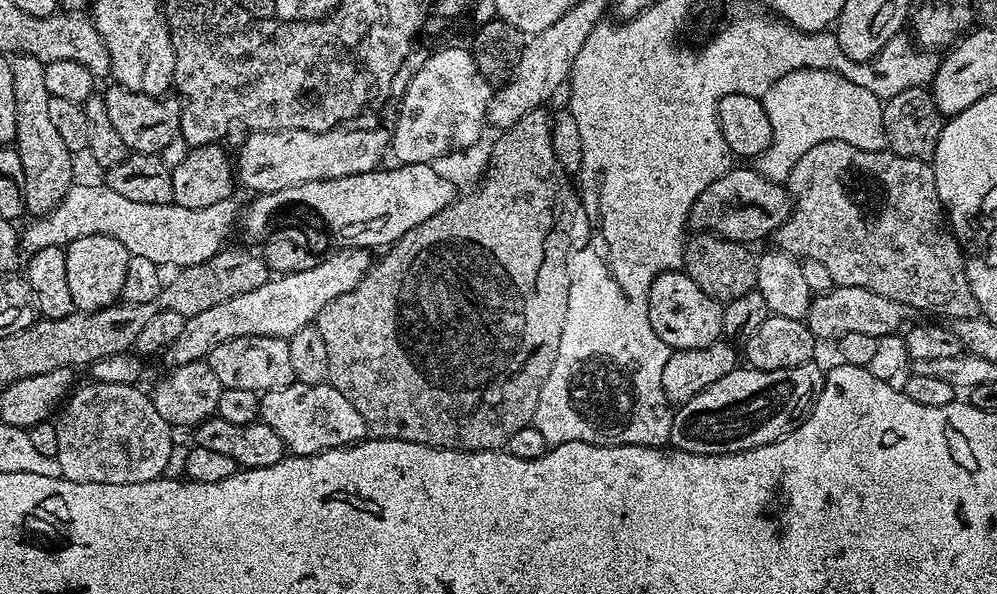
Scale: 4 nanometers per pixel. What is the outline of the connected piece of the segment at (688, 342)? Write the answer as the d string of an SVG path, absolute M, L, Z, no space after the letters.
M682 270L663 272L652 279L648 295L648 309L650 310L650 326L654 326L654 334L658 334L658 338L662 338L662 342L666 342L673 350L710 346L715 340L721 339L724 304L710 298L710 294L706 294L706 290L698 290L698 285Z

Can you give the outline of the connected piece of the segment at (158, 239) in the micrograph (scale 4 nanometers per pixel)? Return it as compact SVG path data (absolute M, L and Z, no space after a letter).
M73 183L68 192L45 216L37 216L29 219L29 224L22 228L22 248L25 253L31 254L38 250L46 250L46 246L58 246L64 248L73 244L78 238L90 238L90 234L102 234L122 242L126 246L129 256L138 258L150 258L157 266L169 264L172 270L189 268L198 262L206 262L214 258L221 248L229 243L228 235L232 232L232 227L237 227L238 212L236 216L235 199L229 198L222 202L214 202L214 206L202 206L201 208L187 208L177 204L151 204L150 202L133 202L131 198L126 198L123 194L118 194L118 190L110 190L107 183L100 184L80 184Z

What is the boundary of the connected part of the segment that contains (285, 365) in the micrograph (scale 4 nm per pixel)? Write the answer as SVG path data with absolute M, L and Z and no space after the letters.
M273 336L230 338L208 352L206 363L210 366L210 370L214 370L221 388L250 390L263 394L297 383L290 359L290 346L285 338Z

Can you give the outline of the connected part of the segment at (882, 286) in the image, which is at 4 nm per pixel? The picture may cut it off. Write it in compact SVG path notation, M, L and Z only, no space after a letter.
M837 140L818 142L794 162L786 187L792 198L792 212L774 233L774 240L780 243L779 251L822 262L833 285L862 286L882 294L882 298L894 298L894 302L915 308L917 313L929 312L932 318L948 316L949 321L954 321L981 315L978 298L970 290L964 250L956 241L938 198L938 182L929 161L899 156L891 150L858 150Z

